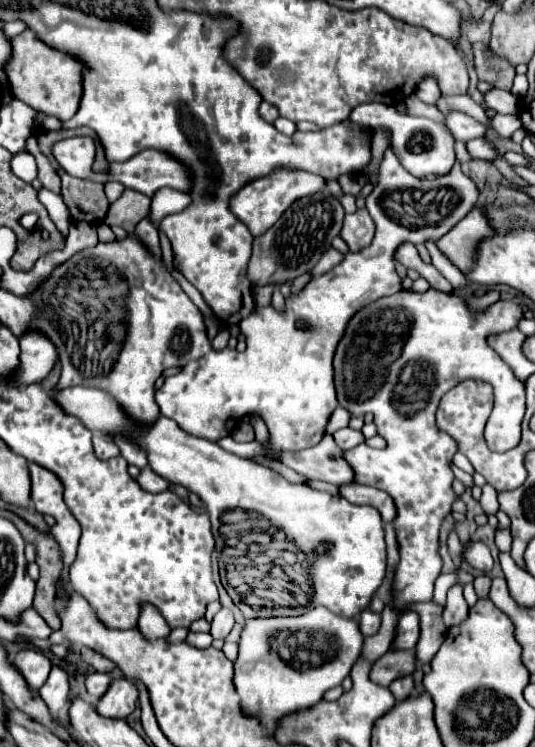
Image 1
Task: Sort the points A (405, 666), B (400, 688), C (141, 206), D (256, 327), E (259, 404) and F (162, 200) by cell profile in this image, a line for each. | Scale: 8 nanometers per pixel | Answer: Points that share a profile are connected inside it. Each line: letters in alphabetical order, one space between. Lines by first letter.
A
B
C
D E
F

